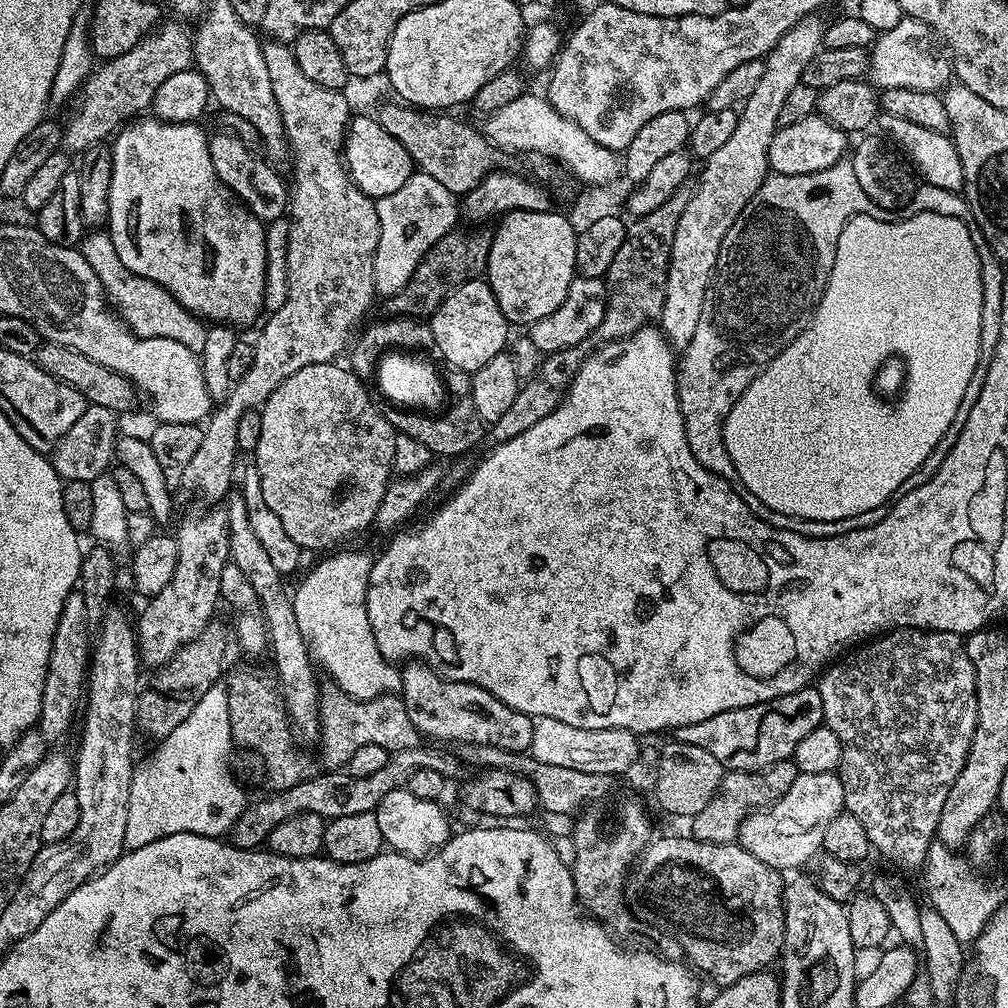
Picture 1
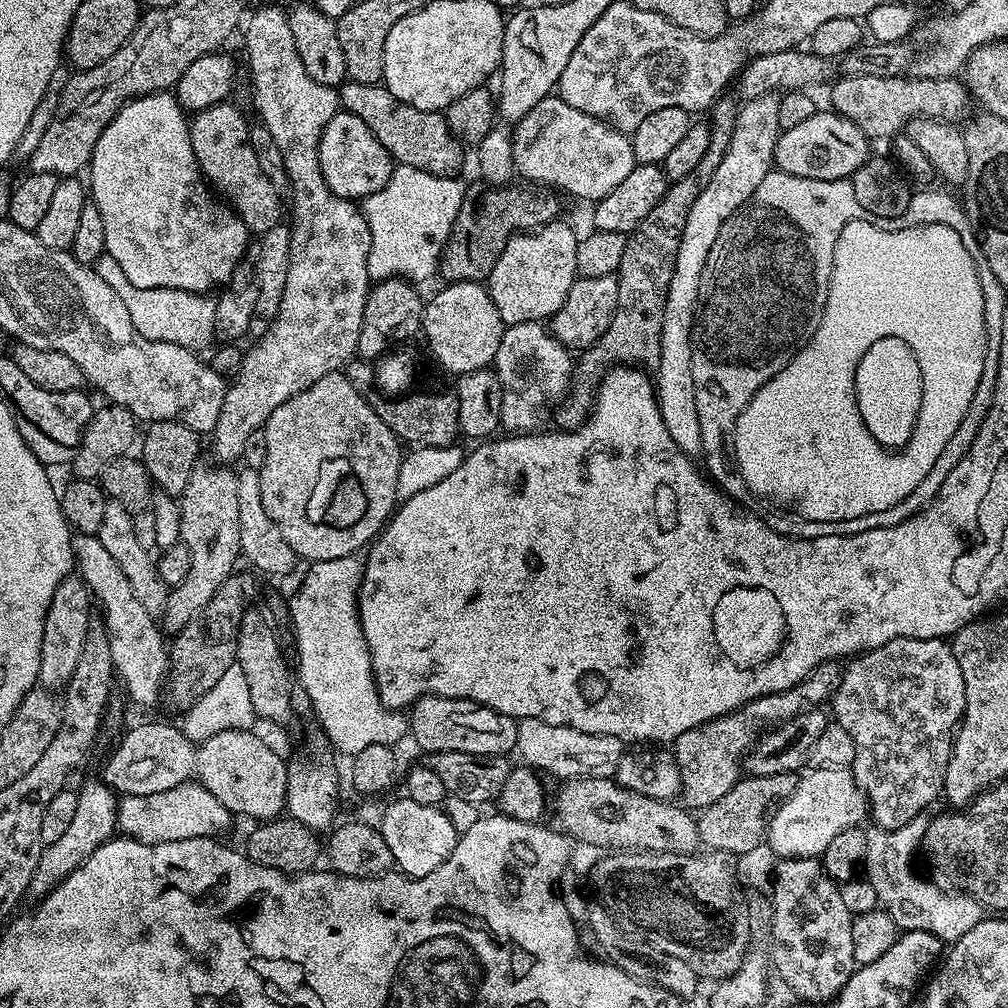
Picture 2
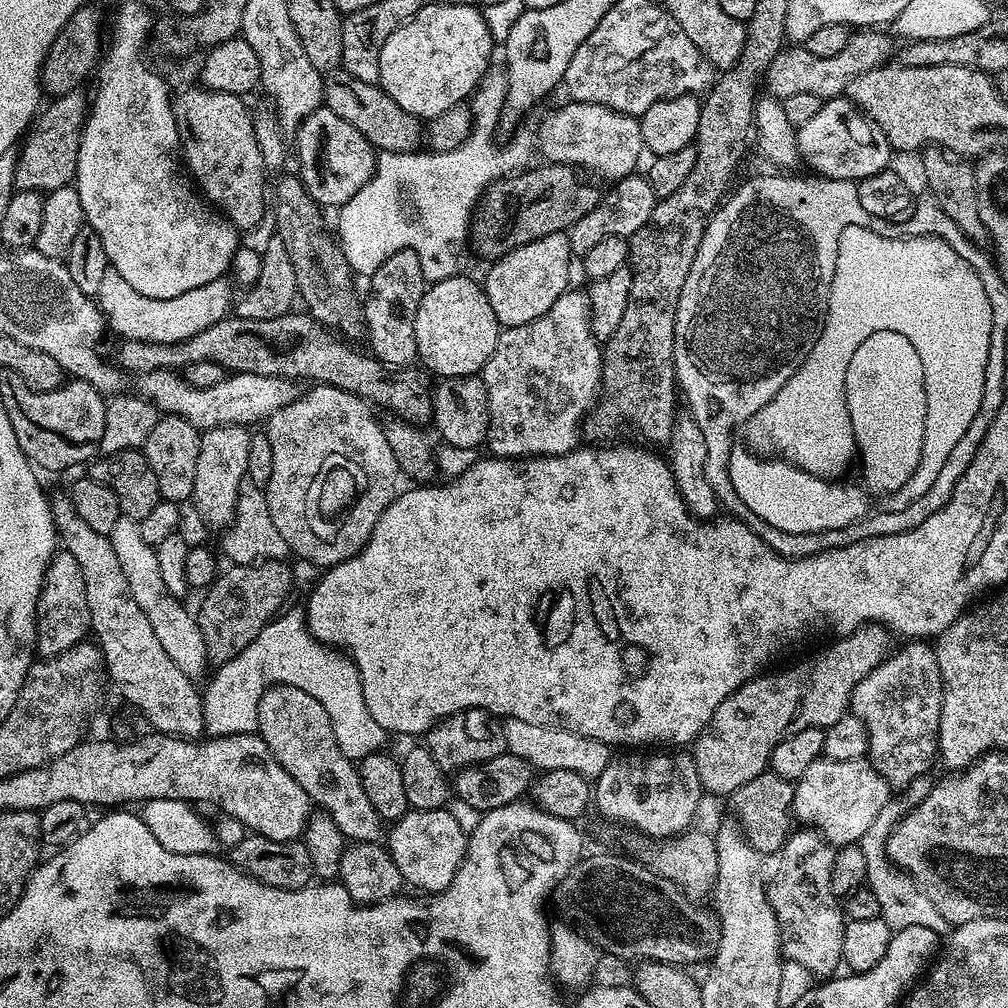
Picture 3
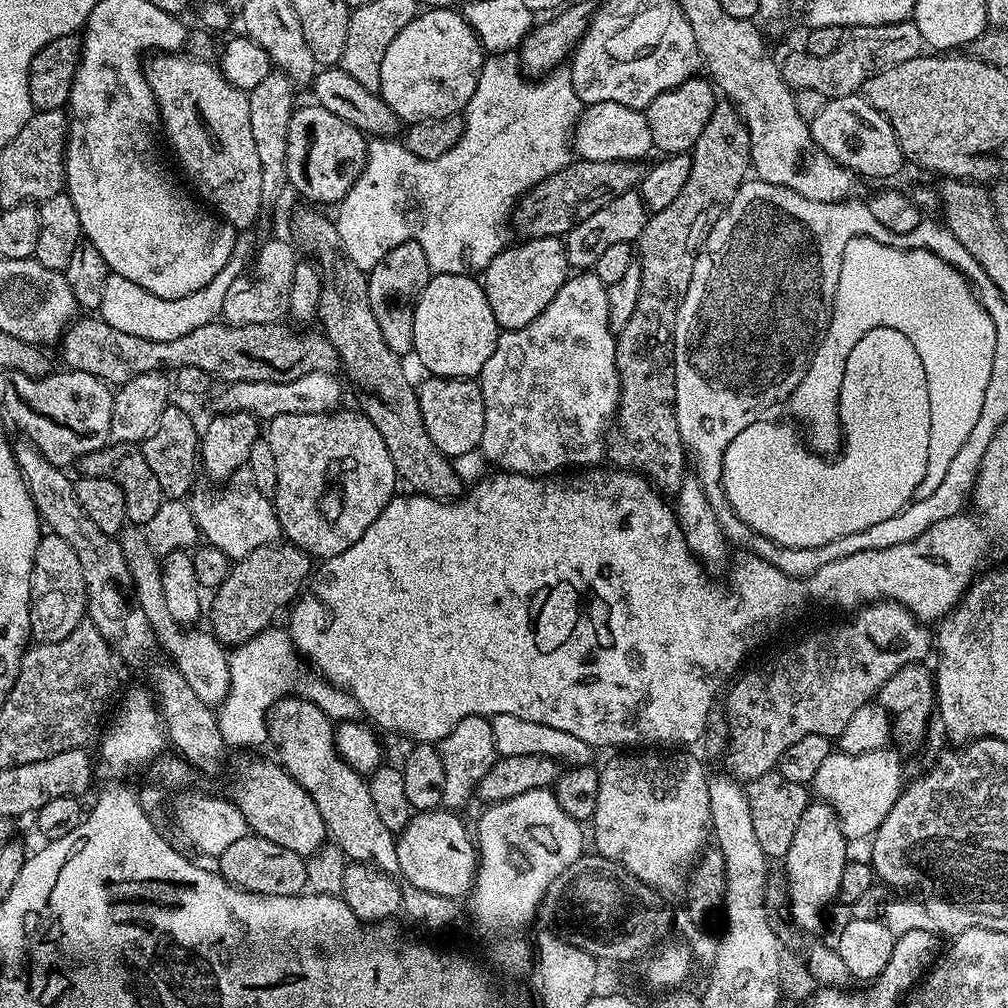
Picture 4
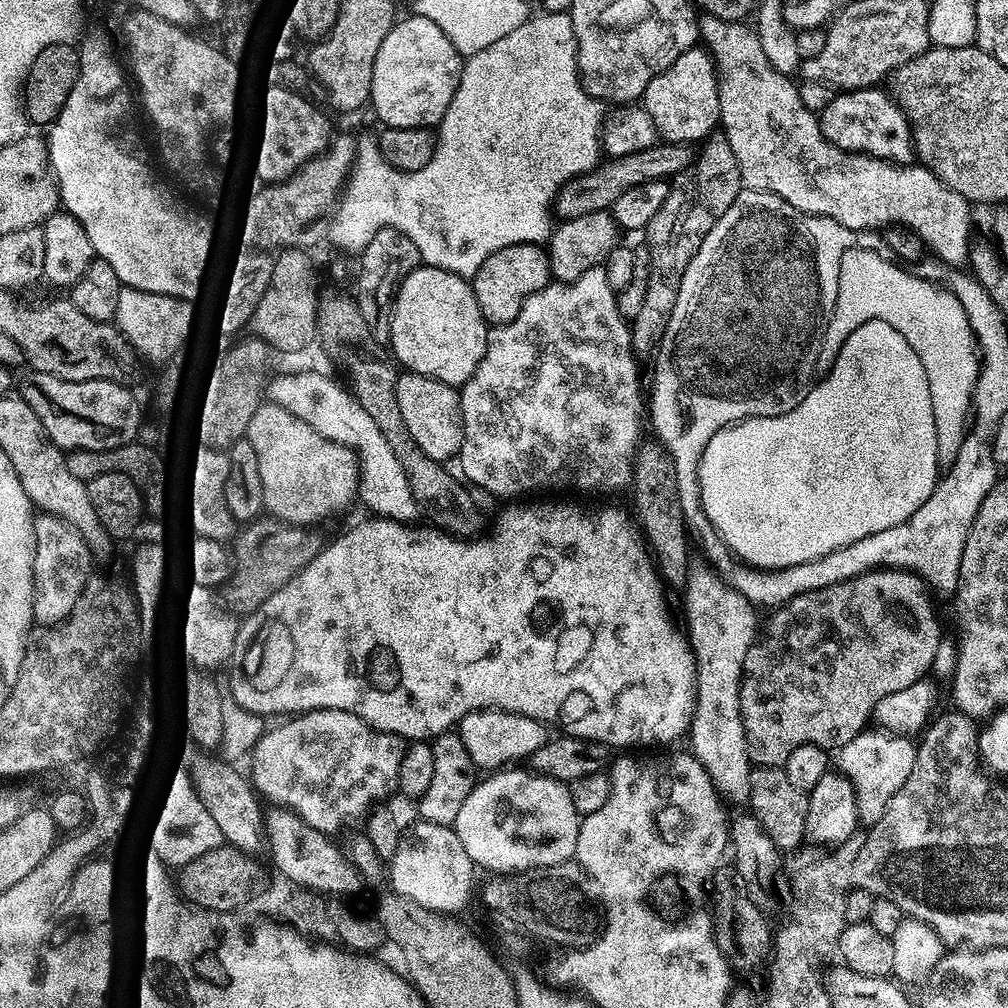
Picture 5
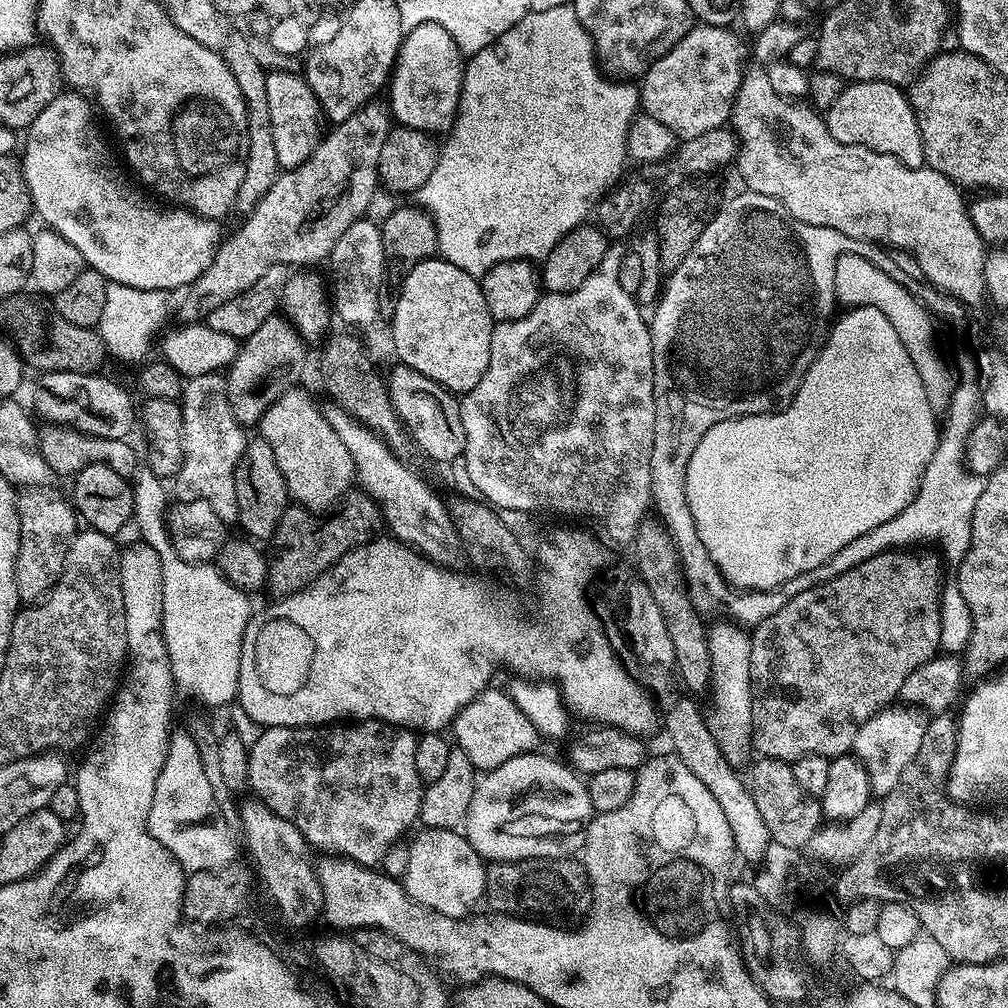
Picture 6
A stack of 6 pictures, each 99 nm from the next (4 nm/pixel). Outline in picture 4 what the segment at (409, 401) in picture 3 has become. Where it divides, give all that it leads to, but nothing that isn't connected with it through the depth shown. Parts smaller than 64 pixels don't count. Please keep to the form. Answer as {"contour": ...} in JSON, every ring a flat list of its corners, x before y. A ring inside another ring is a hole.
{"contour":[[99,318,80,319,73,319,58,341,60,360,64,363,61,365,74,372,96,376,109,386,130,382,130,378,138,378,138,374,164,372,168,368,179,370,188,366,204,370,217,381,224,380,225,385,290,382,311,372,336,374,342,368,338,350,334,350,327,336,319,331,295,332,284,322,258,326,217,322,198,326,198,330,190,330,190,334,182,334,182,338,174,338,170,342,154,342,150,338,138,338,138,334,122,334,122,330,114,330,114,326]]}

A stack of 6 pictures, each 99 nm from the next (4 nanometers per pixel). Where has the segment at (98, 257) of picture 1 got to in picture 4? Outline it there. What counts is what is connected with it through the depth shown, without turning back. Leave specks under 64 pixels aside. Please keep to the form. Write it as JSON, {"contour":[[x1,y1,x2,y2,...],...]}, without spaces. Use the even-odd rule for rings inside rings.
{"contour":[[237,239,224,269,214,274,214,278,206,282,202,290,194,290,194,294,186,294,182,298,162,298,158,294,142,290,142,286,130,282,130,278,110,274,102,286,99,319,114,326,114,330,122,330,122,334,138,334,138,338,150,338,154,342,170,342,174,338,182,338,182,334,190,334,190,330,198,330,198,326,215,324,223,317,226,294,238,277,245,275,249,264,248,246,244,239]]}

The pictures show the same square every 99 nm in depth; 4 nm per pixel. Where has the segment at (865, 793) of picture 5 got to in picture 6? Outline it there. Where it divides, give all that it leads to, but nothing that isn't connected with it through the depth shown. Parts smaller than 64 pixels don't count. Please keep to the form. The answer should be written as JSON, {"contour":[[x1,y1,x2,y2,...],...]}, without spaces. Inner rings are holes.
{"contour":[[889,706,870,718,860,729,852,743,852,752,862,767,868,772,869,786,877,797,883,798,898,786,906,766,914,762,918,746,922,746,925,721,915,716,917,713,905,707],[908,711,908,712,906,712],[913,712,913,713,912,713]]}

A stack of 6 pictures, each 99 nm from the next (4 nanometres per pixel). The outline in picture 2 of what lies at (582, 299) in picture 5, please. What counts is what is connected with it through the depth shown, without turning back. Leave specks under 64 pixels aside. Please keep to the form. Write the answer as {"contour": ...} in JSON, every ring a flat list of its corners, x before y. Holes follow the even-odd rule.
{"contour":[[522,322,507,325,502,334,502,342,498,346,498,354,494,361,494,371,502,386,502,410,500,411,500,428,508,434,532,434,543,429,549,423,550,416,544,413,544,408,551,409,560,403,568,393,572,382,574,367,573,353,558,338,552,336,540,322]]}

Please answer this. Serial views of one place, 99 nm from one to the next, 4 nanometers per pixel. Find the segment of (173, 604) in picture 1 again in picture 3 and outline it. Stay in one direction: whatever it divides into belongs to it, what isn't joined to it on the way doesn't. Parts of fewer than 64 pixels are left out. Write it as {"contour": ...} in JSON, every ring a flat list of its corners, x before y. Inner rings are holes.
{"contour":[[227,424,200,433,198,471,194,474,191,503,212,528,227,529,236,513,240,481,247,477,247,448,253,433,239,424]]}

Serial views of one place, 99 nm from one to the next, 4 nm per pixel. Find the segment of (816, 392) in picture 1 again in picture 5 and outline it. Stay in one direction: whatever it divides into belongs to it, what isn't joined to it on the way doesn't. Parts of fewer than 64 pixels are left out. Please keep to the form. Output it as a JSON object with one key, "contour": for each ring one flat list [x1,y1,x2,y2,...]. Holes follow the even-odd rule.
{"contour":[[851,248,842,254,836,305,820,339,818,364,824,370,832,368,846,338,850,338,860,324,871,320,890,322,890,326,914,346,914,354,918,354,922,370,926,370,926,382,930,382,930,398,934,406,938,458,941,465,950,466,954,458,958,458,958,450,970,424,972,392,980,376,982,357,960,299,947,287,939,288,906,269,870,250]]}

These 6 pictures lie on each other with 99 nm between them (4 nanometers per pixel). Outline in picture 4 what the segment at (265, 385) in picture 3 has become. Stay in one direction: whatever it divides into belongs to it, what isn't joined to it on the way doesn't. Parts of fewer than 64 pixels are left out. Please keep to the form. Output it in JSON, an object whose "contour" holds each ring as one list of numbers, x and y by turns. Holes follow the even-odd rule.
{"contour":[[311,372,290,382,238,382,229,384,216,400,217,413,248,412,261,422,282,414,314,414,339,409,340,384,331,372]]}

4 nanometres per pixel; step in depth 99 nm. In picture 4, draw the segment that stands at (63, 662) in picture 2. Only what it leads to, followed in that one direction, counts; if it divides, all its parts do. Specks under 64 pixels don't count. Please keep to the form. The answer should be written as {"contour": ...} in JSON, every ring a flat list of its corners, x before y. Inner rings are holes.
{"contour":[[51,534,41,535,30,574,30,636,37,644,62,642,68,638,76,627,83,623,88,611,86,598,86,578,82,578,82,565,78,562,78,554,66,543,66,538,58,538]]}

